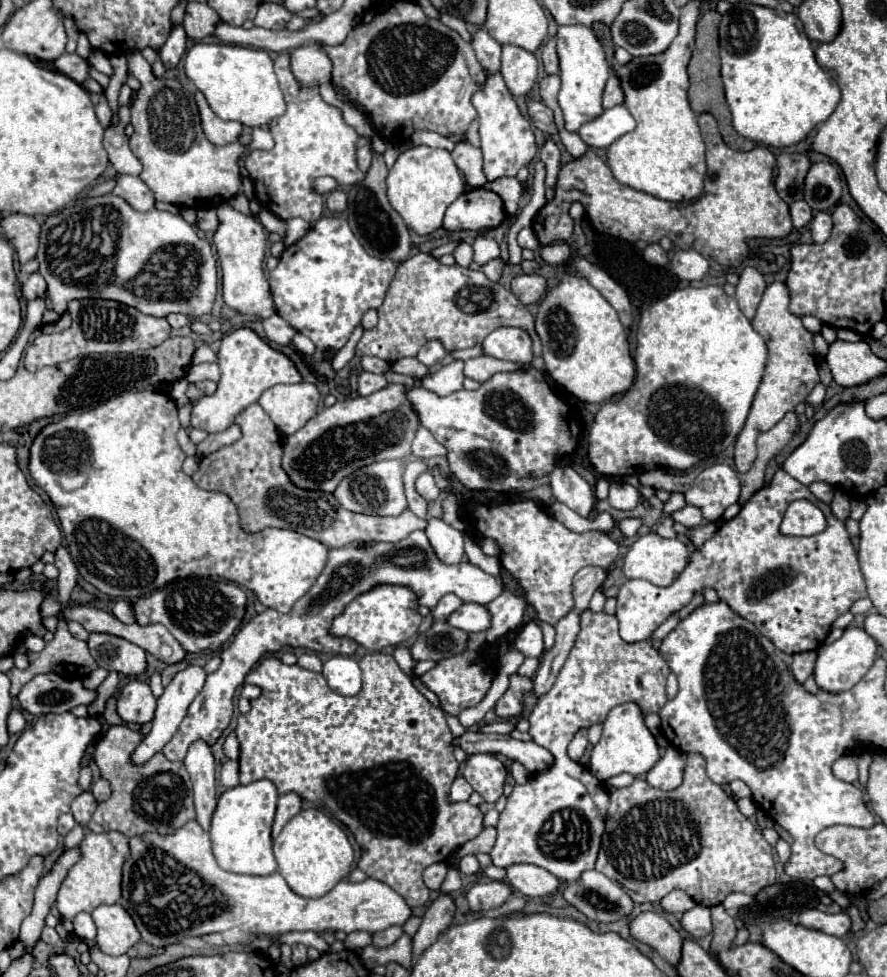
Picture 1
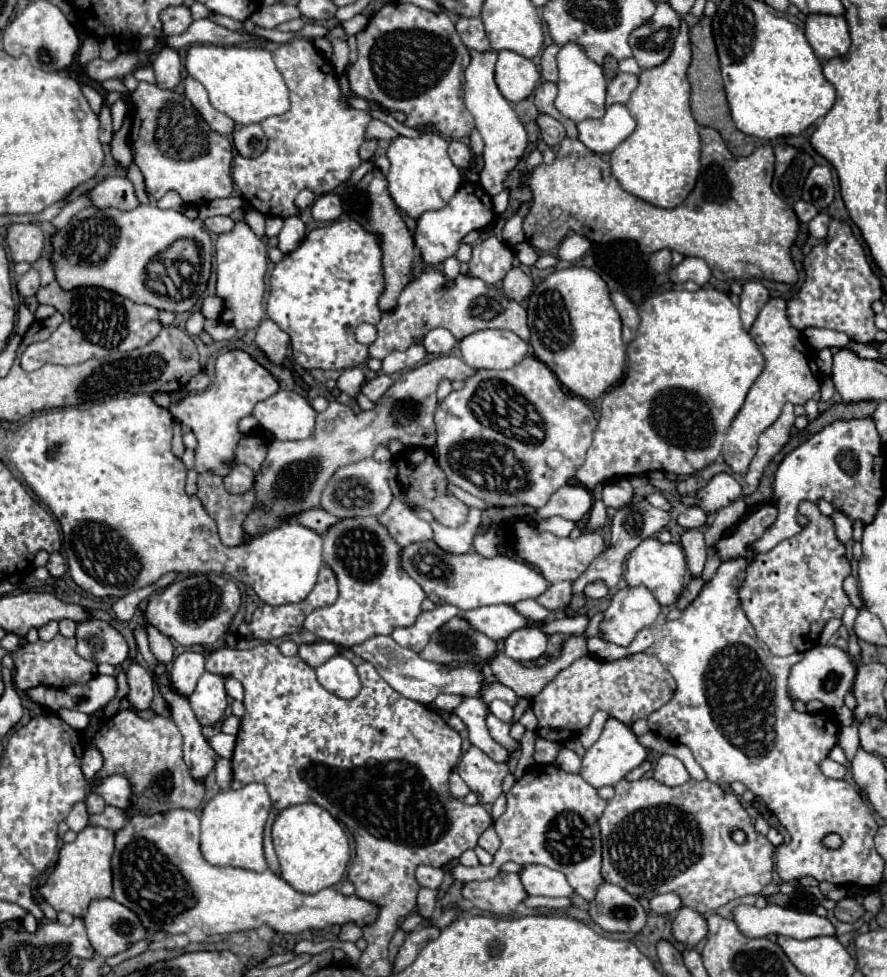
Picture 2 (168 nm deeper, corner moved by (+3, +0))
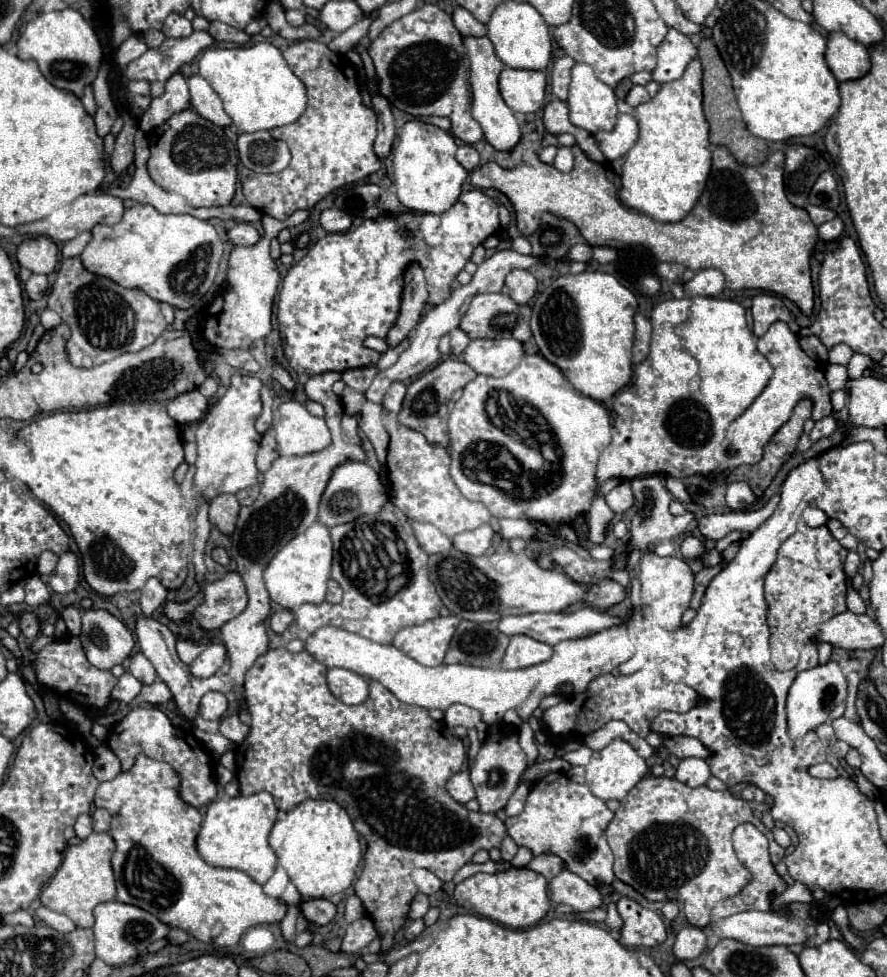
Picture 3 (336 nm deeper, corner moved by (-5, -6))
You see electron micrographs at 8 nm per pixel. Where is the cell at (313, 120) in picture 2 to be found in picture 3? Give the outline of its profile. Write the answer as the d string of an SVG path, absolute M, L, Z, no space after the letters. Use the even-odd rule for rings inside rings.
M313 39L291 43L283 57L305 83L309 97L305 113L295 123L271 129L273 137L289 145L293 159L285 171L271 175L249 175L245 167L239 169L239 181L249 205L279 221L285 221L297 209L311 209L331 191L365 179L381 167L381 159L373 151L377 115L371 107L363 105L357 67L345 55L339 57L339 53Z

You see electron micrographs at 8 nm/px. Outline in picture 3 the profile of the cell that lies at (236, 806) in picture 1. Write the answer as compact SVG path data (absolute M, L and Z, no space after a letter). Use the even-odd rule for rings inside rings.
M267 791L249 797L239 795L211 801L207 805L207 813L197 835L199 855L213 867L245 871L251 879L263 885L273 875L277 865L277 855L267 843L269 831L277 821L277 813L279 811L275 807L275 801Z

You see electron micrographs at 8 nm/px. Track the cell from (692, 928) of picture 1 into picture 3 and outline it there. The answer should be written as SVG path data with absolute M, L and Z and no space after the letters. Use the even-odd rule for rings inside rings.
M685 927L677 933L675 945L673 945L673 953L679 961L685 959L697 959L701 955L701 951L707 945L707 935L703 933L703 929L699 927Z

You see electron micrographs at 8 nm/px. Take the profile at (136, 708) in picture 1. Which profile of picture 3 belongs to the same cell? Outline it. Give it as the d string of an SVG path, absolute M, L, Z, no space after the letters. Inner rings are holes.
M135 653L131 657L131 665L129 665L129 673L133 677L137 677L143 685L149 685L157 679L157 673L155 673L155 667L151 665L151 661L143 655L143 653Z

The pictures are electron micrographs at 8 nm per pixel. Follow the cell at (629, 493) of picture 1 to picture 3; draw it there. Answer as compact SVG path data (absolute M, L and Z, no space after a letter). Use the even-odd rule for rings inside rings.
M623 481L621 485L617 485L609 495L605 495L607 505L615 511L615 513L625 513L631 505L633 505L633 493L631 493L631 485L627 481Z

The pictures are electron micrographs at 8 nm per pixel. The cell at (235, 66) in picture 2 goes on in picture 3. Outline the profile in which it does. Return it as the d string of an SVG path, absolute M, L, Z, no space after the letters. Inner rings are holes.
M267 41L249 47L209 47L199 55L199 75L215 89L233 125L243 133L295 123L307 107L303 81L289 69L281 51Z

